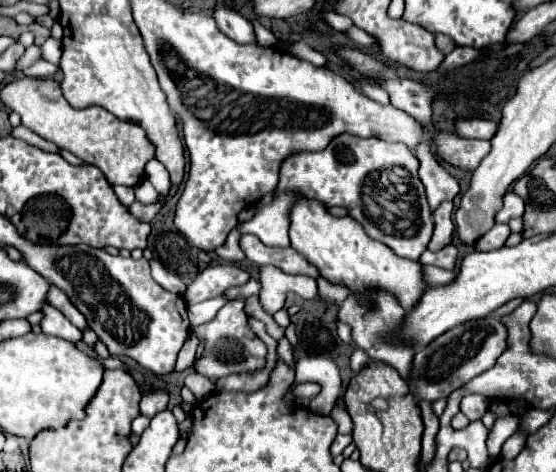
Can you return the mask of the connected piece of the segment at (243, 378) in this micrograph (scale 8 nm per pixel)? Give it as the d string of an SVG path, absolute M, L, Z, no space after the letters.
M250 318L250 326L252 326L252 330L258 334L258 338L264 340L266 346L268 346L266 364L264 364L264 368L254 370L254 372L232 374L232 376L226 376L226 378L216 380L216 388L218 388L218 390L224 390L224 392L246 392L246 394L250 394L250 392L262 390L262 388L268 384L270 374L272 374L272 370L276 368L276 362L278 362L276 340L272 340L272 338L264 332L264 324L262 324L262 322Z

